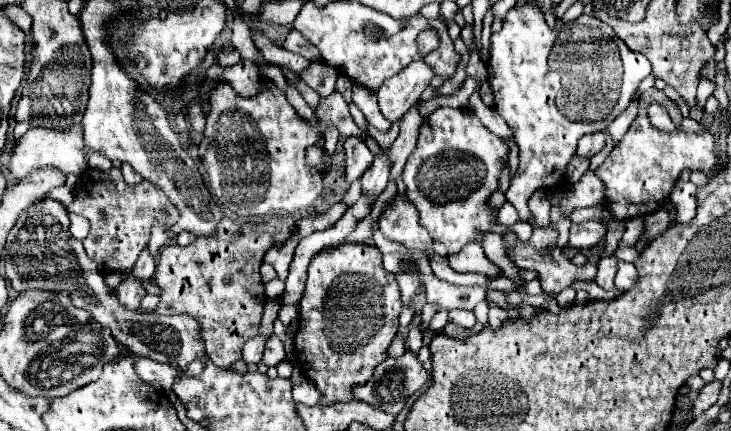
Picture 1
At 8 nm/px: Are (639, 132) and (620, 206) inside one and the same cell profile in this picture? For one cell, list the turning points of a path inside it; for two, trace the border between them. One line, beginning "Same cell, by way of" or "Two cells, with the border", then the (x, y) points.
Same cell, by way of (627, 169)

